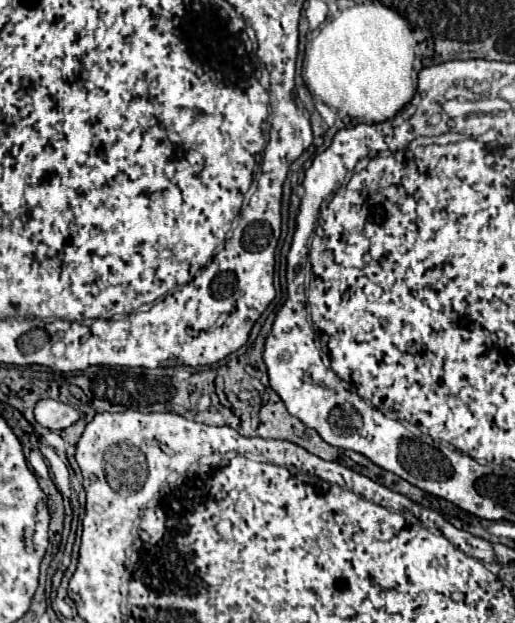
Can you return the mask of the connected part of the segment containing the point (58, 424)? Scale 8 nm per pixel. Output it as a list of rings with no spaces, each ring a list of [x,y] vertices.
[[[43,399],[35,407],[35,419],[47,429],[67,429],[79,417],[81,413],[75,407],[53,399]]]

